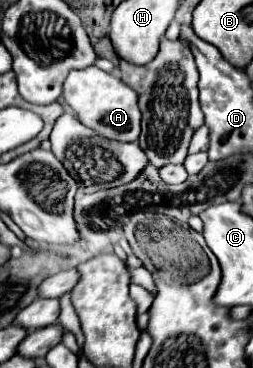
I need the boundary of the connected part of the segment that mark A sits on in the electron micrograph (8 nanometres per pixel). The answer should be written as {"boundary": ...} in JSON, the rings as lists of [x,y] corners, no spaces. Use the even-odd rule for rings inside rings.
{"boundary":[[[97,66],[71,70],[71,74],[63,84],[63,98],[65,98],[65,104],[73,108],[77,118],[81,118],[85,126],[97,130],[97,134],[109,140],[121,140],[121,142],[133,142],[139,138],[141,112],[137,106],[137,92],[117,76],[107,74]]]}

